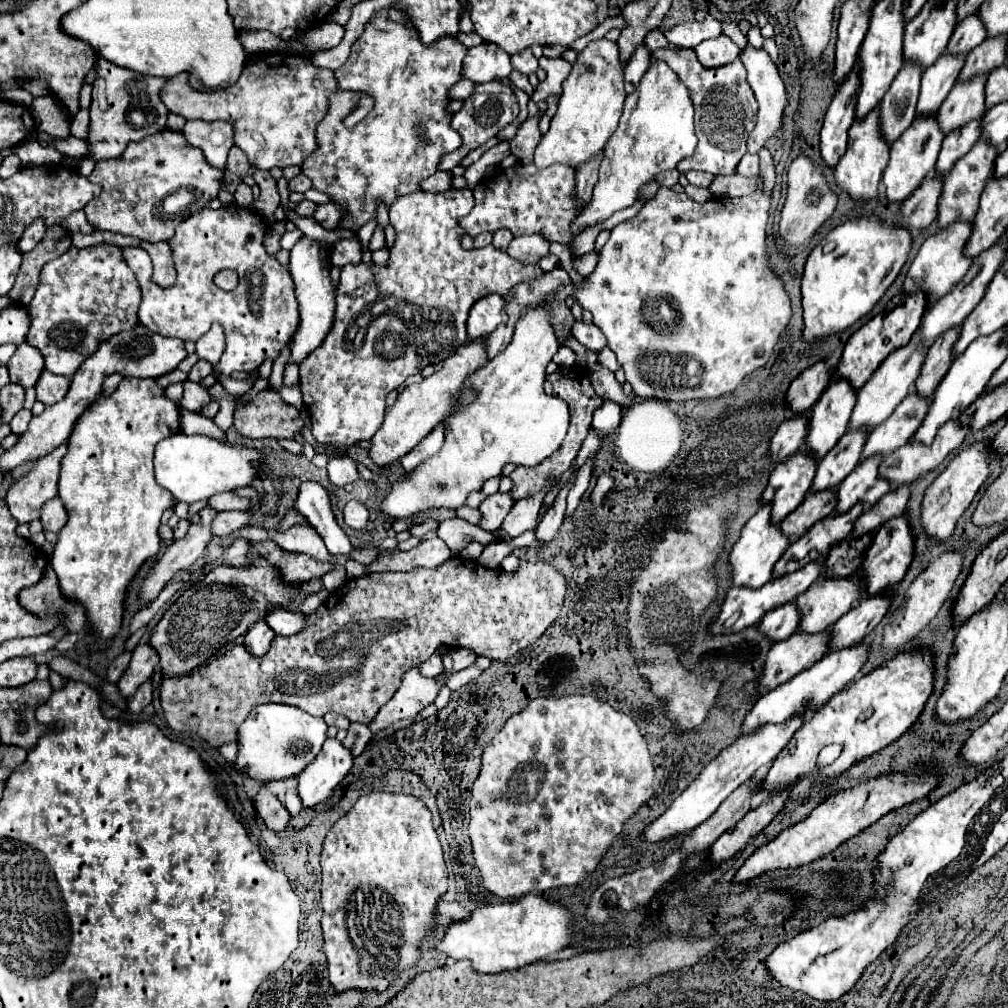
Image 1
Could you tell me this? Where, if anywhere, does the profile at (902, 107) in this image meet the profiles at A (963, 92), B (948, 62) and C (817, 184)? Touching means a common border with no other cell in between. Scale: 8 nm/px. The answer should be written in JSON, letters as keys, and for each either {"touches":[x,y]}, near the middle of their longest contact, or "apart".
{"A":"apart","B":{"touches":[918,93]},"C":"apart"}

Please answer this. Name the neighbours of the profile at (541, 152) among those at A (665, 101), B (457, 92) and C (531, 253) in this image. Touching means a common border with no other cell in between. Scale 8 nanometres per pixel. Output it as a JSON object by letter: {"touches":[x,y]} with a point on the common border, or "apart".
{"A":{"touches":[617,124]},"B":"apart","C":"apart"}

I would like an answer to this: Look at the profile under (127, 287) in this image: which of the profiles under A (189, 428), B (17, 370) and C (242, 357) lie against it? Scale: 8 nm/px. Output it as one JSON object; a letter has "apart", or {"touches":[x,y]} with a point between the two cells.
{"A":"apart","B":{"touches":[40,352]},"C":{"touches":[136,280]}}

